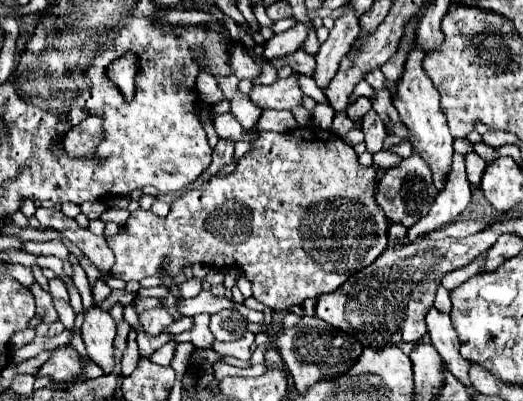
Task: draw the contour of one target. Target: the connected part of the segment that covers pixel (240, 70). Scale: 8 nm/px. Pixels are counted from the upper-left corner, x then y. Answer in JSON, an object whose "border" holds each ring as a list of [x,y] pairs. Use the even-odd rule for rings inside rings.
{"border":[[[241,46],[231,48],[231,68],[239,80],[255,80],[261,76],[261,68]]]}

